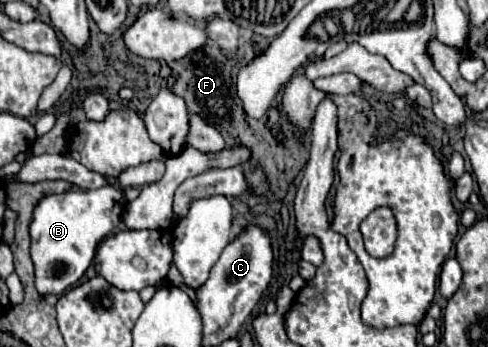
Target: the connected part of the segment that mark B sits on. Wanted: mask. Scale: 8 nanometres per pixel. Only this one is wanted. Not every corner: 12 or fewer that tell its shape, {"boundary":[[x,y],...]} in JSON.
{"boundary":[[112,186],[44,198],[30,224],[34,284],[64,294],[116,230]]}

